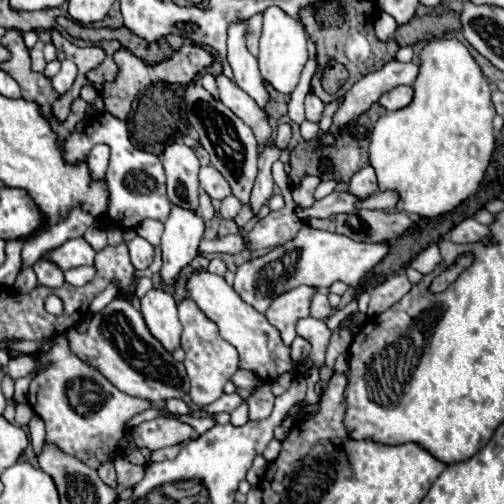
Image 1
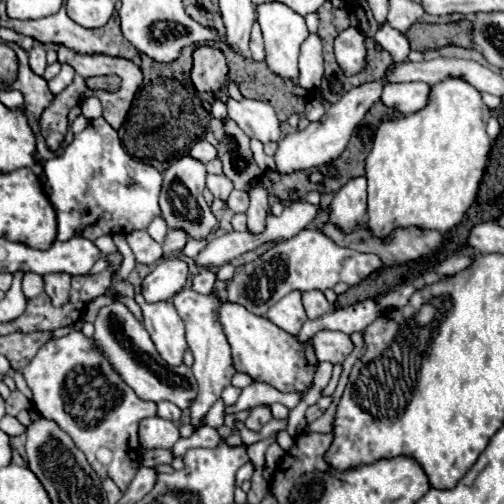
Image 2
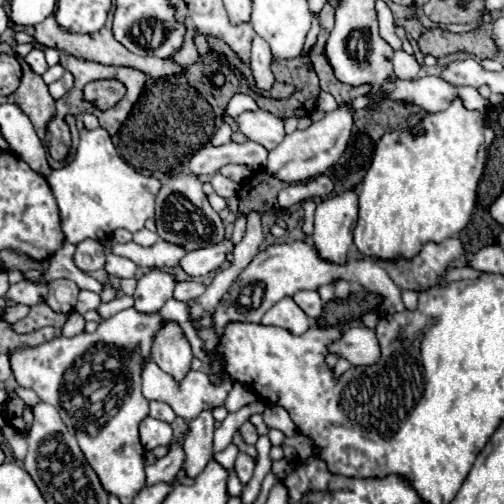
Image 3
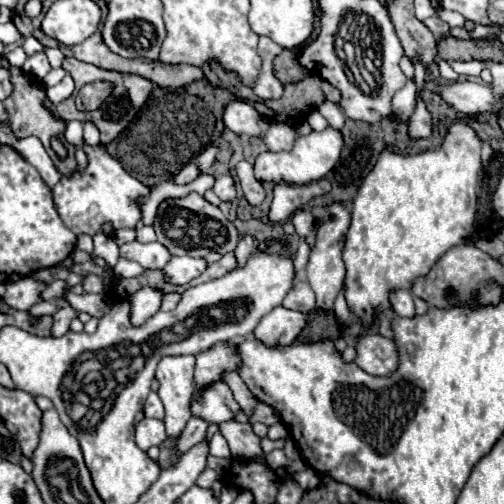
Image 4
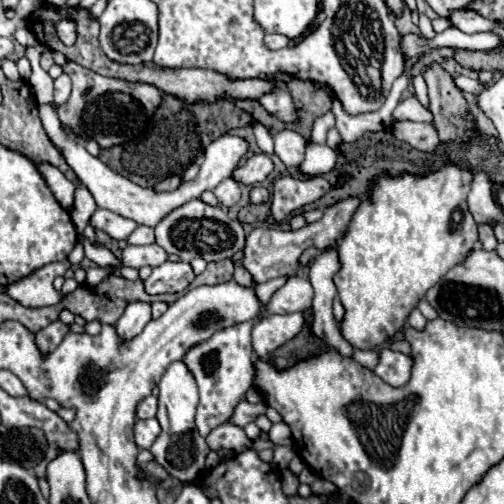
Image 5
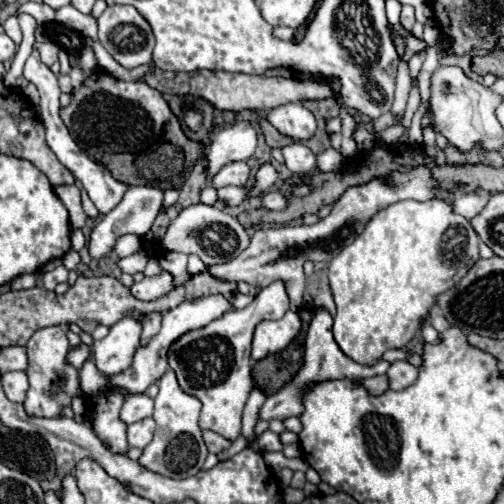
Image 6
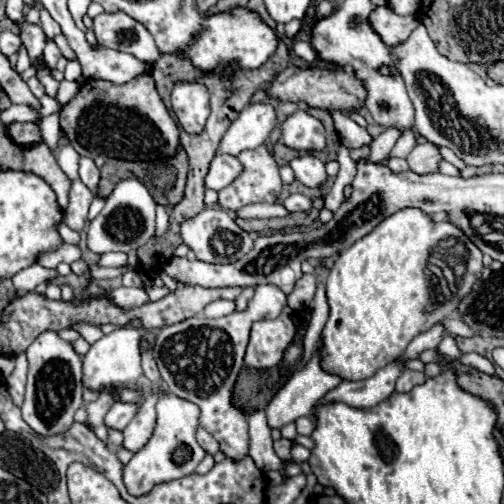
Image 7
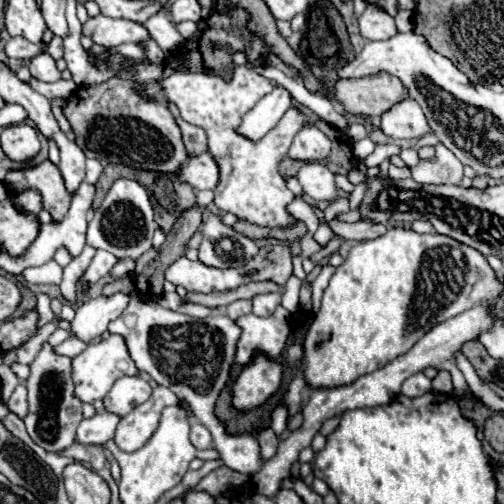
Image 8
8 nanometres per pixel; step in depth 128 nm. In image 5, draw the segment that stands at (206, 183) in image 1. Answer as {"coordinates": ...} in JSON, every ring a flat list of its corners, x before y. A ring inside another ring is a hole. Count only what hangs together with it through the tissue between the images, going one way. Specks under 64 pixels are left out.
{"coordinates":[[226,178,226,180,222,180,222,182,216,186,214,194,216,194,216,198,220,200,220,204,224,204,226,208,230,208,230,206,238,204,238,200,240,200,240,186,238,186,236,180]]}

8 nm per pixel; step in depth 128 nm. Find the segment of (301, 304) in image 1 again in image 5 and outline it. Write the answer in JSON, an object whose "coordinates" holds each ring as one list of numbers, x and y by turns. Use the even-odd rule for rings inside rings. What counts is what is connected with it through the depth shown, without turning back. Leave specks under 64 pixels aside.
{"coordinates":[[300,312,292,314,266,314,252,328,252,344,254,352,262,358,268,358,276,348,292,340,304,324,304,316]]}

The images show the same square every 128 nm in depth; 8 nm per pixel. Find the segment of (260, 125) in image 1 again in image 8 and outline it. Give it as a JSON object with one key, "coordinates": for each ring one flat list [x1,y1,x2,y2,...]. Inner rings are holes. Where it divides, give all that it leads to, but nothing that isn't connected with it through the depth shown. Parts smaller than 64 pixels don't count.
{"coordinates":[[306,162,296,174,298,182,312,200,332,200,336,196,334,174,320,162]]}

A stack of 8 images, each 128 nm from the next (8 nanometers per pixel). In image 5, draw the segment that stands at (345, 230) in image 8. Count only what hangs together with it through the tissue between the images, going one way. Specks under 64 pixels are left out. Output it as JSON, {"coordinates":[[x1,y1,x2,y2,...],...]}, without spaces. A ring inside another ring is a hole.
{"coordinates":[[252,186,252,190,250,190,250,202,252,204,262,204,262,202,266,202,270,198,270,192,268,192,268,188,264,188,264,186]]}

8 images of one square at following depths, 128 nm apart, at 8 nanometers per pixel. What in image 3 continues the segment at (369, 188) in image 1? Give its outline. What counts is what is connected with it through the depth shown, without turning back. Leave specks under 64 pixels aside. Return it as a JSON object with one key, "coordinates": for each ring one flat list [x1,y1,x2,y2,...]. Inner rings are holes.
{"coordinates":[[346,190,340,196,326,198,316,208,314,246,320,256,332,262,346,262,352,248,352,232,358,220,358,192]]}

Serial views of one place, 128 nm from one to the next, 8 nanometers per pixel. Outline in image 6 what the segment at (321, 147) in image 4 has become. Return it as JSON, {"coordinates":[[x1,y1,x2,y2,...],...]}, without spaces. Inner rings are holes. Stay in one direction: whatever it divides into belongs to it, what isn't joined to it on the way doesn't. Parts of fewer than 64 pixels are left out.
{"coordinates":[[328,148,316,156,316,164,320,172,332,172,332,170,340,170,346,164,346,160,338,150],[232,162,226,164,212,180,214,188,222,188,222,186,244,186,250,180,250,166,248,162]]}

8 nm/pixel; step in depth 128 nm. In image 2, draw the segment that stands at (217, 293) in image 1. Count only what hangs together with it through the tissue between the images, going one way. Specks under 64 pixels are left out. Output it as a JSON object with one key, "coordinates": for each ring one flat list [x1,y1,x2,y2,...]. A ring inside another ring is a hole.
{"coordinates":[[224,300,218,310,220,324,232,346,232,360,236,372,246,372,258,382,266,382,280,392,292,390,308,390,312,386,314,370,318,364,312,364,314,348,312,342,300,342,292,334,286,334,276,324,272,324,264,316,256,316,240,304]]}

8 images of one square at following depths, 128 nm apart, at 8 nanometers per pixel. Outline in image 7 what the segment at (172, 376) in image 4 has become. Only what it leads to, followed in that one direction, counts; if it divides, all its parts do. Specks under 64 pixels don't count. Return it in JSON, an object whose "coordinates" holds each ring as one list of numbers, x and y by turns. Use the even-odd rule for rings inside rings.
{"coordinates":[[162,392,160,400,156,402,156,412,158,412,158,422,152,438,124,466,124,484,128,492,134,496,150,492,154,484,190,476,200,464,200,460,206,456,204,448,200,448,200,444,196,442,196,428,200,418,200,408,196,404,172,396,170,392]]}

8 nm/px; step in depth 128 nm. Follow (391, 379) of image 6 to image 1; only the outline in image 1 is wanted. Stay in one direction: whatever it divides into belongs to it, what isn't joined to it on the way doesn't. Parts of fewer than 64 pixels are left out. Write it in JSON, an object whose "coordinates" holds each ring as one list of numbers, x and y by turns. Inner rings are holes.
{"coordinates":[[312,316,308,318,300,318,296,322,296,332,298,336,306,338,310,344,312,344,312,350,310,350,310,358,316,366,322,366,324,364,324,354,326,354,326,346,328,346,328,340,330,340,330,330,326,326,324,320,316,320]]}

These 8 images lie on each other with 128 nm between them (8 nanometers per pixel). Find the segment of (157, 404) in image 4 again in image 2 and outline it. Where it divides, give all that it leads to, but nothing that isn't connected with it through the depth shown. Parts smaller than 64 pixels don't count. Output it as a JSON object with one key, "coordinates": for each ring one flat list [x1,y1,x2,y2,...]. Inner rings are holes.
{"coordinates":[[160,402,160,404,158,404,158,416,160,416,160,418,178,422,178,420,180,420,180,414,182,414,182,410,176,408,176,404,172,404,172,402]]}

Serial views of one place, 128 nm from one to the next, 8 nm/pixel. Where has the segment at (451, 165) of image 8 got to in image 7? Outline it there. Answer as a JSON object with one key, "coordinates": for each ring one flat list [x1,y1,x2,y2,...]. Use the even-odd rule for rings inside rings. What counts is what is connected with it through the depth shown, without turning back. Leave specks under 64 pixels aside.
{"coordinates":[[426,142,426,144,414,146,414,150,408,154,406,160,408,160,410,170,418,174,426,174,426,172,436,172,442,156,432,142]]}

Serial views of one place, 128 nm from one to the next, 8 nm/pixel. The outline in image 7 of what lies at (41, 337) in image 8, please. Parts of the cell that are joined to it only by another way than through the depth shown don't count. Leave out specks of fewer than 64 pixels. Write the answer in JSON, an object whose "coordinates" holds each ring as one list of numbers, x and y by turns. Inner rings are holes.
{"coordinates":[[18,354,16,356,16,368,14,372,6,378,8,384,8,392,14,400,16,406,22,404,24,398,24,388,26,388,26,370,28,370,28,362,26,362,26,354]]}

